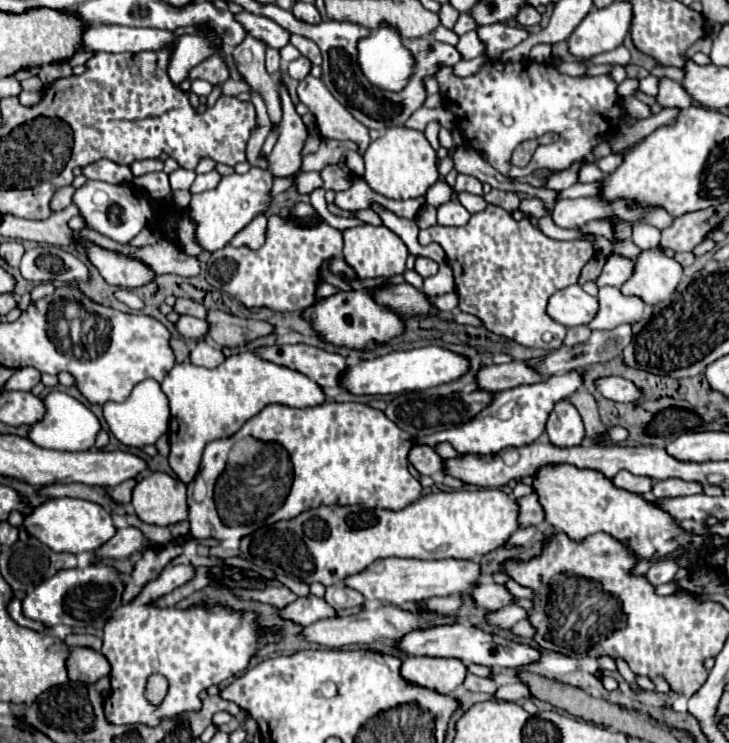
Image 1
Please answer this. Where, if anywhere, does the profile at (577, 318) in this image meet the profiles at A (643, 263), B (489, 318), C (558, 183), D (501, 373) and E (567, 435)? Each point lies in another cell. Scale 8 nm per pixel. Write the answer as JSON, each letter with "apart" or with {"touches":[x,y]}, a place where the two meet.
{"A":"apart","B":{"touches":[549,299]},"C":"apart","D":"apart","E":"apart"}

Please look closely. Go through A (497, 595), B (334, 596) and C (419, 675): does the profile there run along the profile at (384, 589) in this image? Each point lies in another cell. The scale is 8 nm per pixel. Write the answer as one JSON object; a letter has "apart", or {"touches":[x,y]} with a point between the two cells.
{"A":{"touches":[474,586]},"B":{"touches":[355,590]},"C":"apart"}

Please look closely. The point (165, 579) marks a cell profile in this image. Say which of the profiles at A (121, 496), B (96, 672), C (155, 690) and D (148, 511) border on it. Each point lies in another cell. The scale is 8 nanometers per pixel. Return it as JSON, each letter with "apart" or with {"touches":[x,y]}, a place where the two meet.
{"A":"apart","B":{"touches":[107,660]},"C":{"touches":[166,683]},"D":"apart"}

